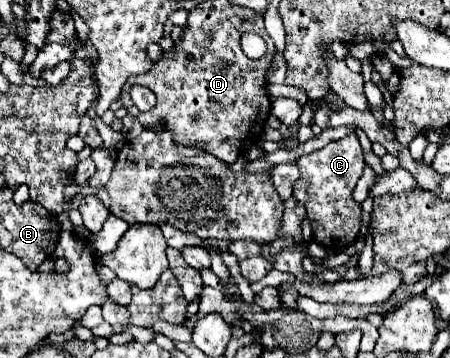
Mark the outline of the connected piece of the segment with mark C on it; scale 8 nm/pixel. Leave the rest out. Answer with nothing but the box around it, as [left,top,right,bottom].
[294,134,364,250]

